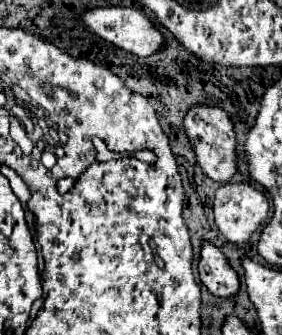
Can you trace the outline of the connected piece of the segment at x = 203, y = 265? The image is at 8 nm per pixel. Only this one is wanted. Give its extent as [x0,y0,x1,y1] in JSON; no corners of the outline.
[198,243,240,297]

